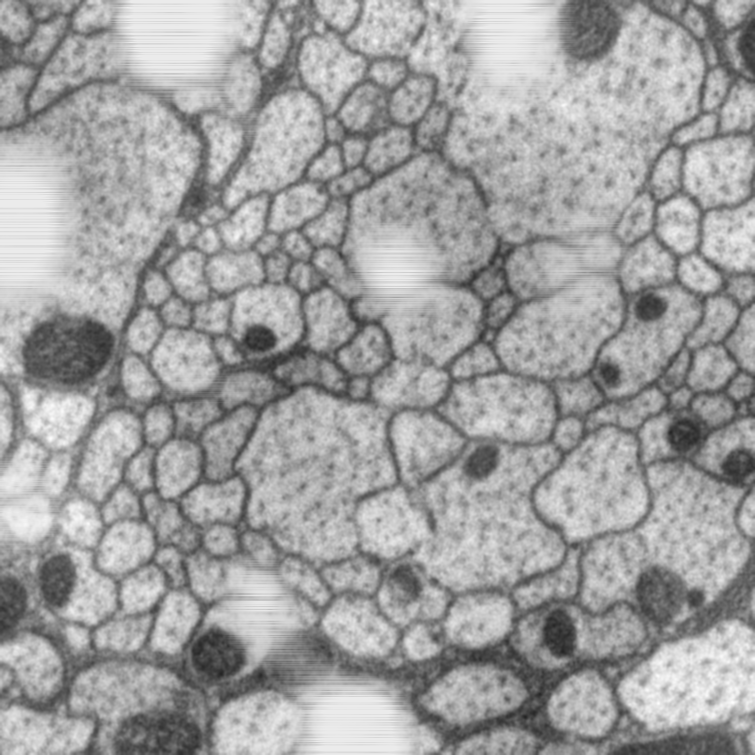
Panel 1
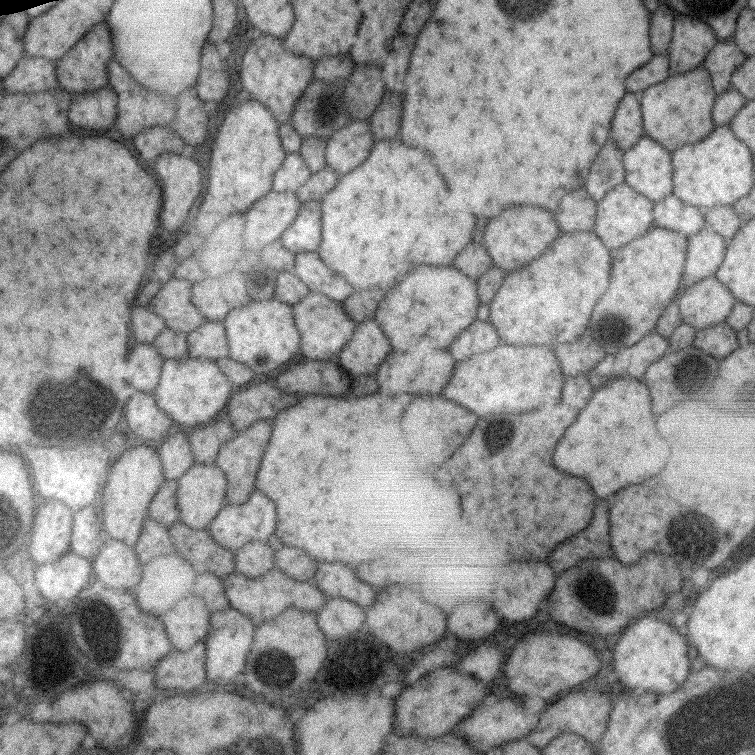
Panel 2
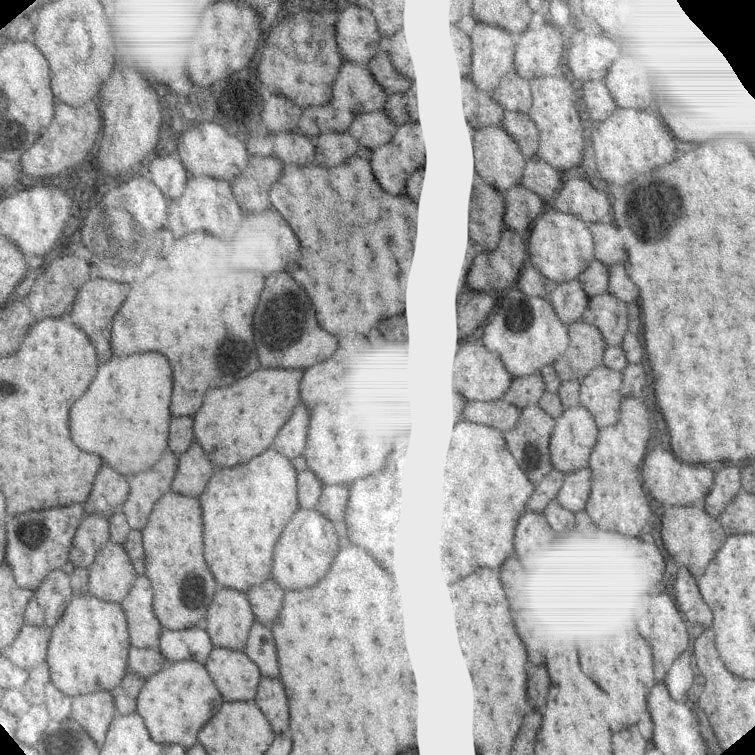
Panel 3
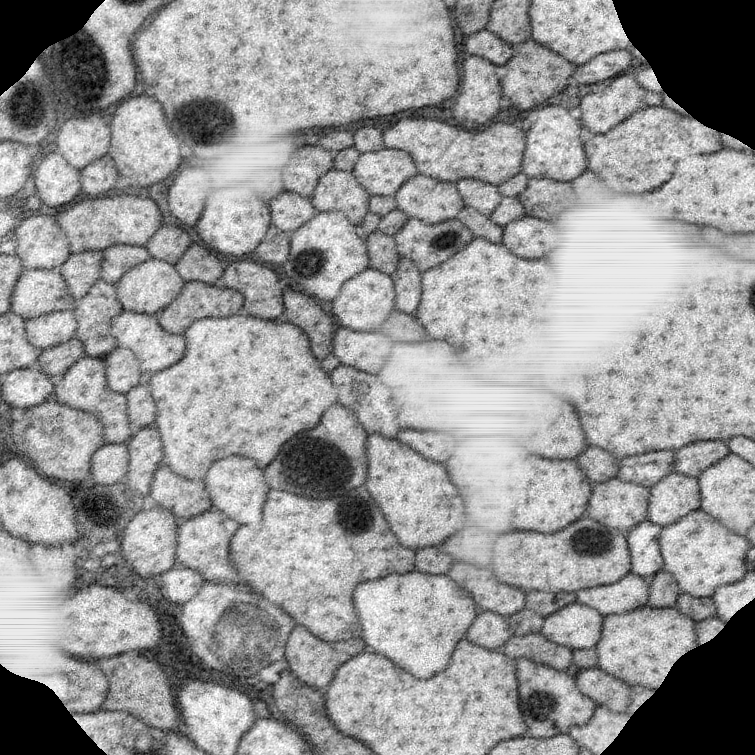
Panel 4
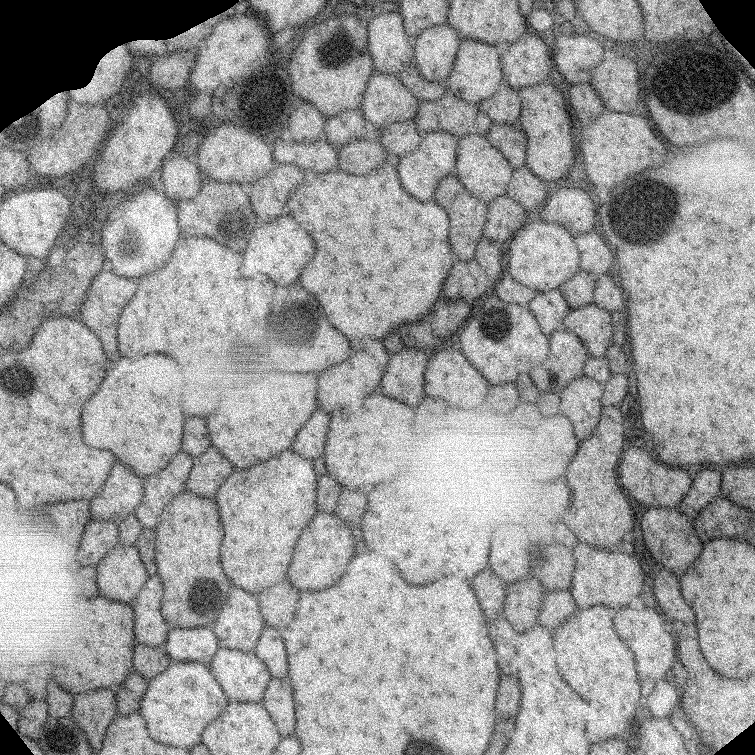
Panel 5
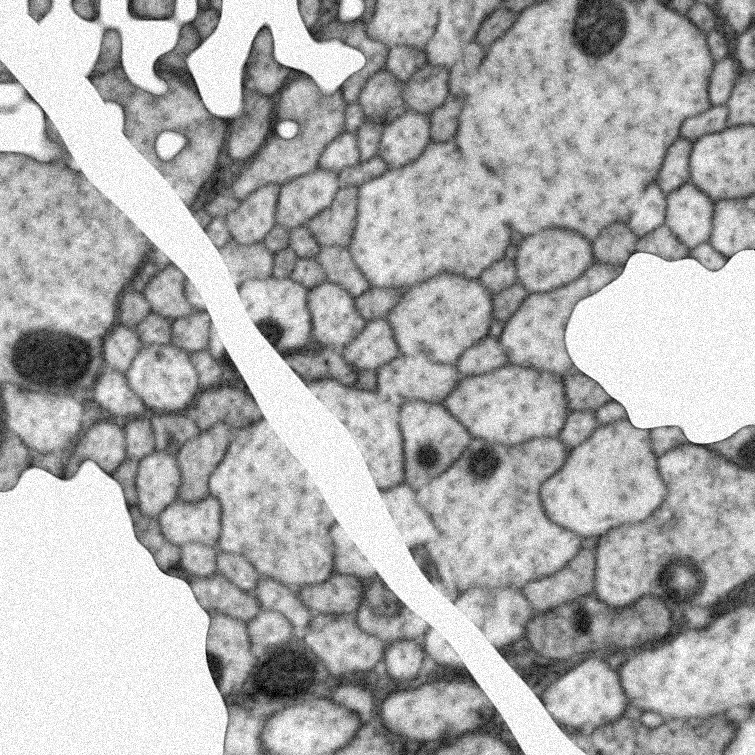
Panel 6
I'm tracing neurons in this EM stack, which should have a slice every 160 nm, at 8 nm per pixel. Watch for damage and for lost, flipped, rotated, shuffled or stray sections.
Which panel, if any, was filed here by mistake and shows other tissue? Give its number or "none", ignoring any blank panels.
none

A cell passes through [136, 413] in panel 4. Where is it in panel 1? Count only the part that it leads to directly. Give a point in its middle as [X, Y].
[260, 548]

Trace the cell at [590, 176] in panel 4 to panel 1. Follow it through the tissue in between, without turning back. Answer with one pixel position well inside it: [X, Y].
[388, 73]

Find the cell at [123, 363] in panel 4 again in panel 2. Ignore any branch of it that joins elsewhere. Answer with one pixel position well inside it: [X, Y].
[254, 560]

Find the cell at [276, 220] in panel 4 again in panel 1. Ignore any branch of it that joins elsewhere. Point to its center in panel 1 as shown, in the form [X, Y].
[214, 316]

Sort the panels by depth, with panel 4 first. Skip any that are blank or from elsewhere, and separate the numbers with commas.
4, 3, 5, 6, 1, 2

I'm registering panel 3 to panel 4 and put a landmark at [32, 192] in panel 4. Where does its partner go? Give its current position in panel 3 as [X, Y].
[586, 38]

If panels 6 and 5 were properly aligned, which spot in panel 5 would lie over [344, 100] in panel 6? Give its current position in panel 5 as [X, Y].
[582, 547]

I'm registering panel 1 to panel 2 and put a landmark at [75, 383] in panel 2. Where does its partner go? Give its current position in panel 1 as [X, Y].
[79, 329]

